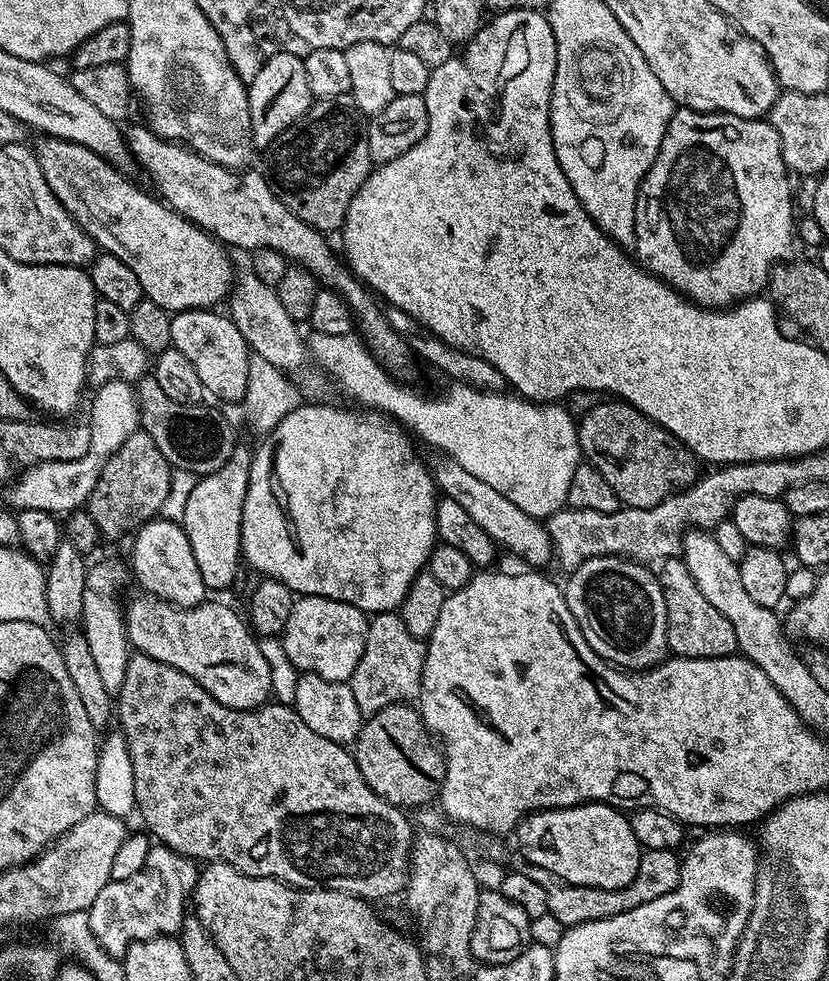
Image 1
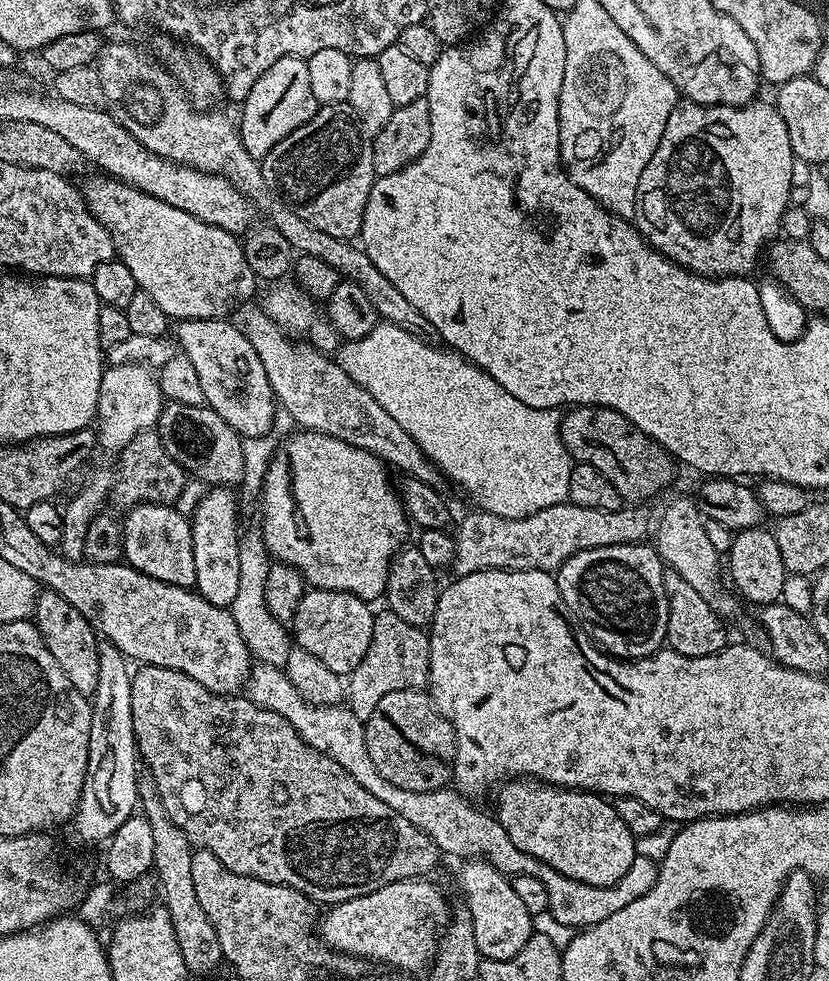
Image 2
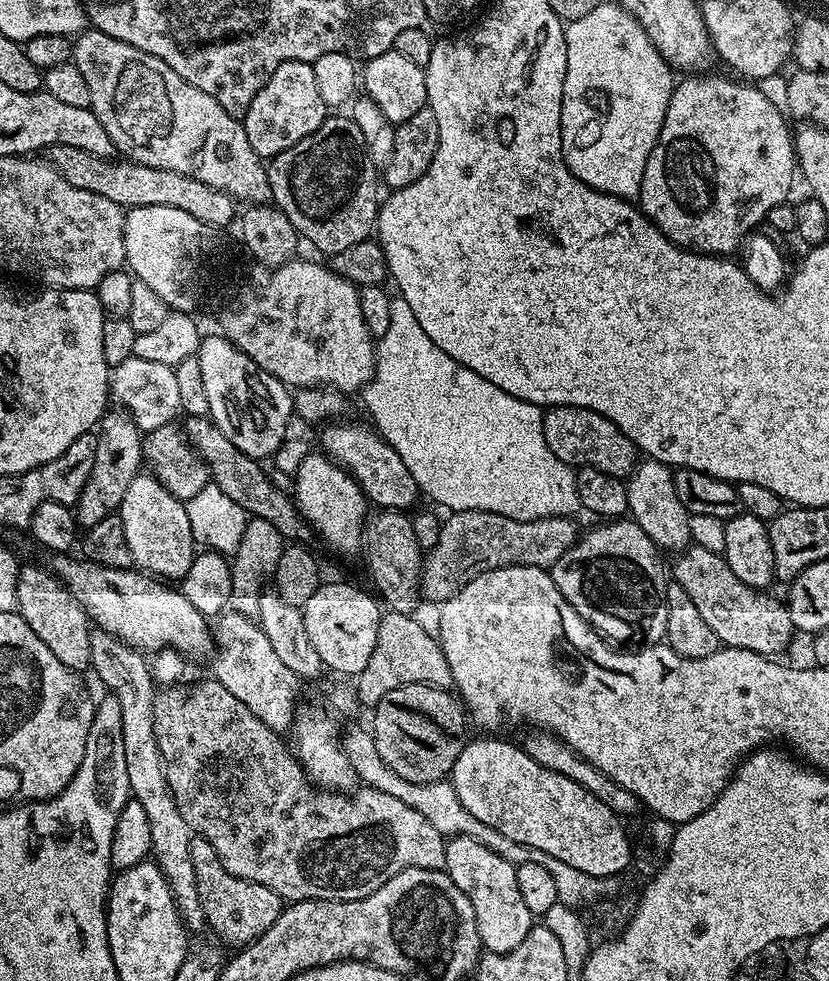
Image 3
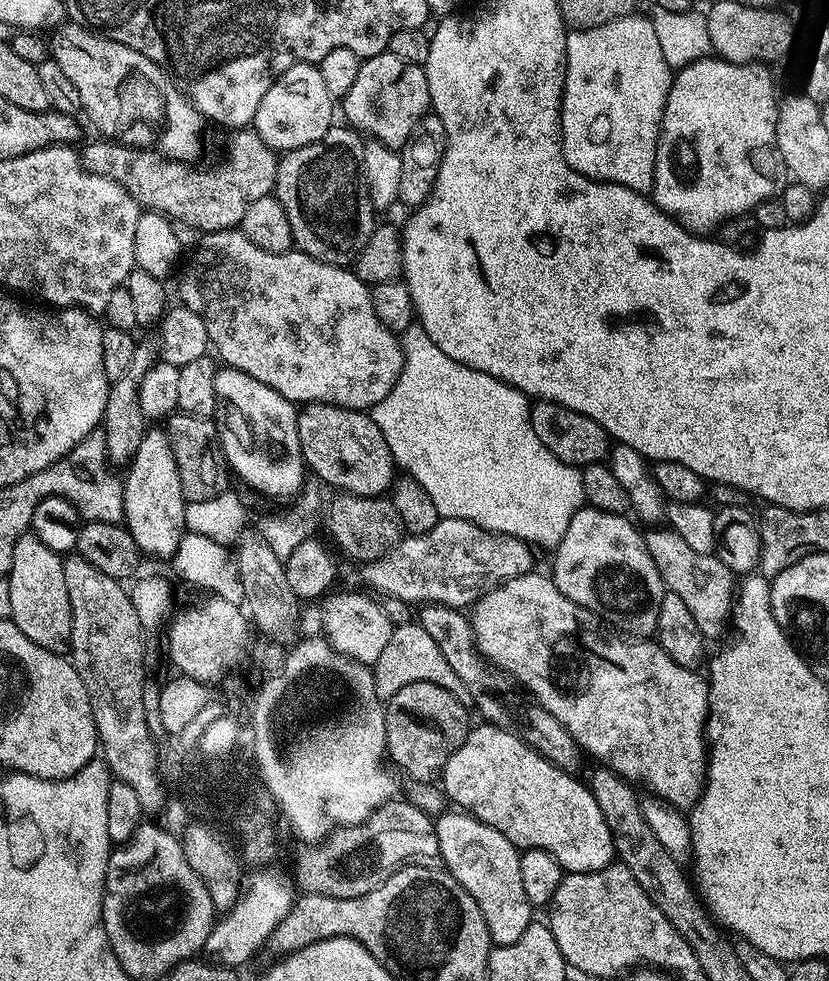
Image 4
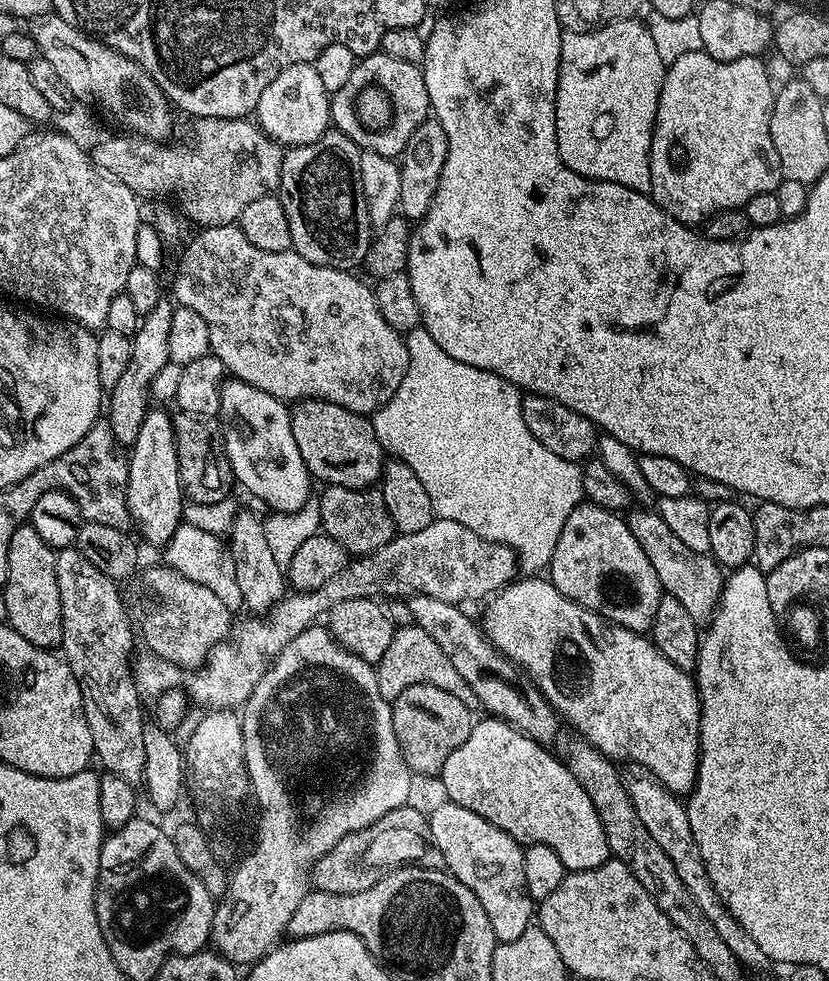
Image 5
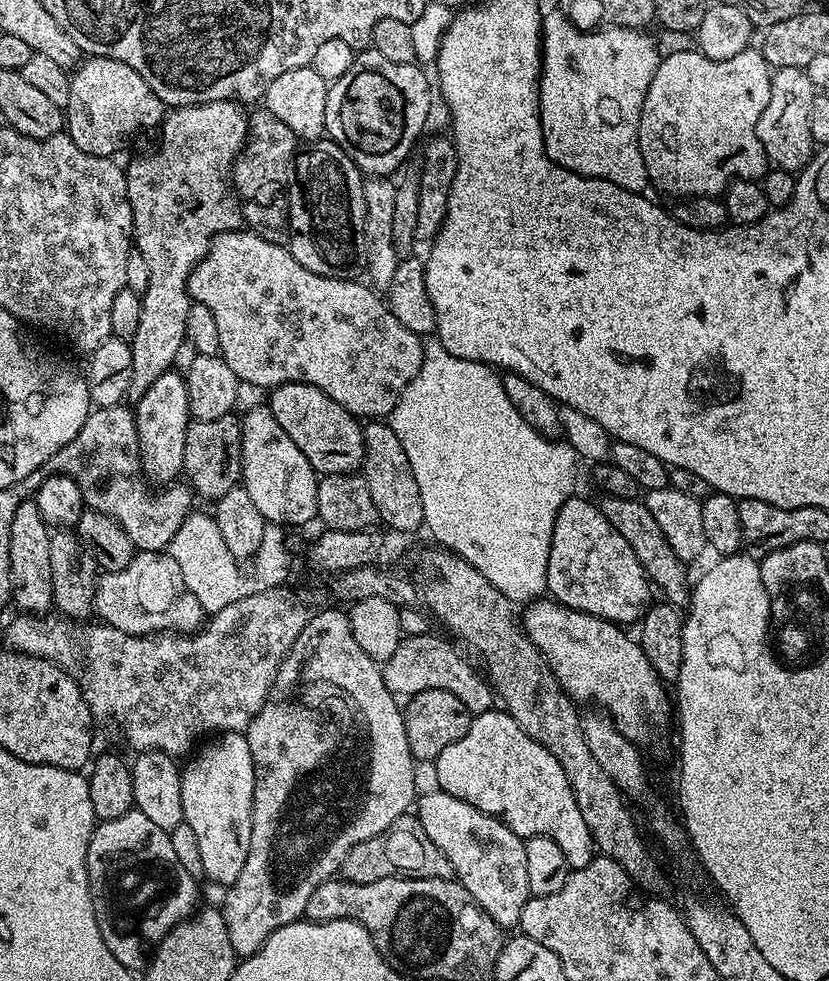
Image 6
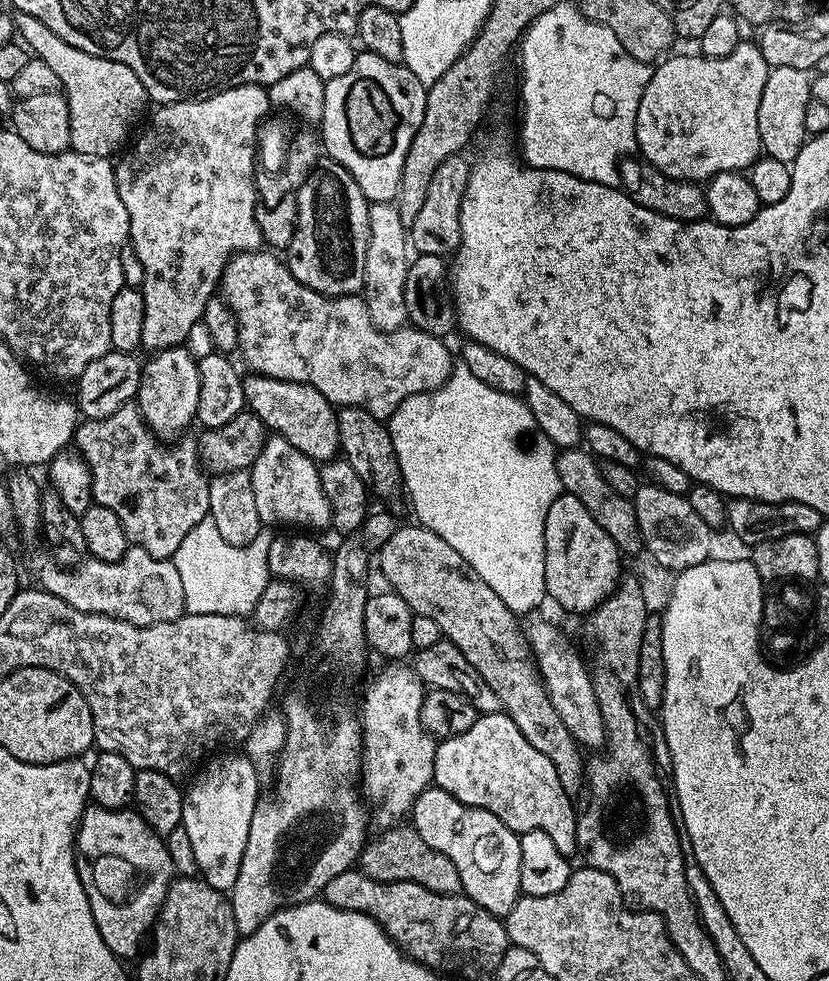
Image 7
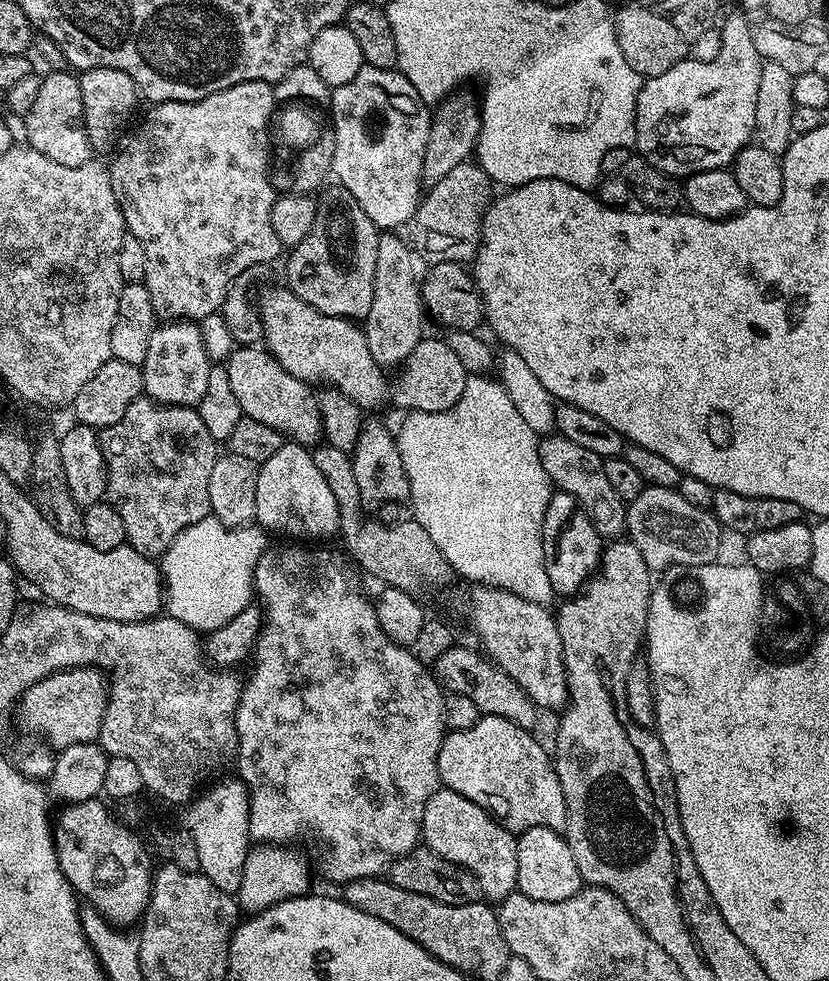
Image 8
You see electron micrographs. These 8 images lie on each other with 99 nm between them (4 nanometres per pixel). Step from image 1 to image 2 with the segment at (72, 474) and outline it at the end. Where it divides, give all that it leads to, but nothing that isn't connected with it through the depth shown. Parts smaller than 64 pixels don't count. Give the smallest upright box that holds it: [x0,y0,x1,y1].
[98,364,166,454]

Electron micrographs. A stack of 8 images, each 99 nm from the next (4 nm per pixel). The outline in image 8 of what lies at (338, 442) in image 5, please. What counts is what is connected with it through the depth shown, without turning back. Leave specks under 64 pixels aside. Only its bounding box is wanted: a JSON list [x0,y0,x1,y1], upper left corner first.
[226,346,324,446]

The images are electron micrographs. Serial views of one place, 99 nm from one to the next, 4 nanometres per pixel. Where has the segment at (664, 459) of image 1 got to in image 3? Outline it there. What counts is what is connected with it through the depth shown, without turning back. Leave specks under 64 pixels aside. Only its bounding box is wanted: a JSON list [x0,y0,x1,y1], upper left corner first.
[542,404,638,478]

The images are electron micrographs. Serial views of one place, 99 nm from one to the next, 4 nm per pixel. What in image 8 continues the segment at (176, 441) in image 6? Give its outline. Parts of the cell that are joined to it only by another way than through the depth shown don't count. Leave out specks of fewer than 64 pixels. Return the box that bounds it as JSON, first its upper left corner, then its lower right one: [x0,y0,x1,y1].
[142,320,213,408]

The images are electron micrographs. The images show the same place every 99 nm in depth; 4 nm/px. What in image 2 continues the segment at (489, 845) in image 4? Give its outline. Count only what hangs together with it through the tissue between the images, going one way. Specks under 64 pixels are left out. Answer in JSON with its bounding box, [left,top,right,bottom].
[460,858,532,960]

